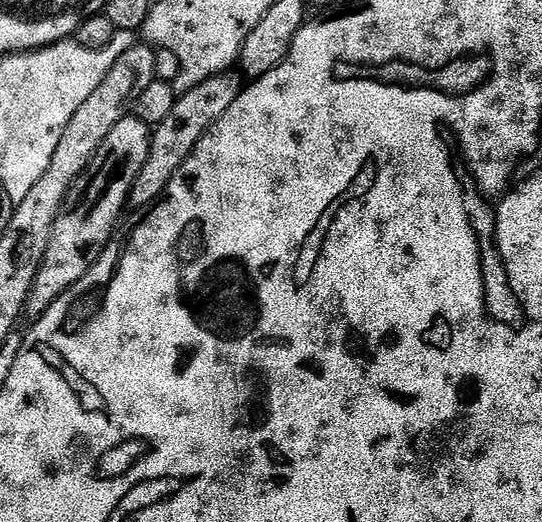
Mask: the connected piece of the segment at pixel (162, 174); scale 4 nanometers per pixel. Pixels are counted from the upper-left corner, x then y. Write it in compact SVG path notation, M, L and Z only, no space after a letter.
M226 70L219 76L207 78L191 90L181 92L171 114L167 114L165 121L152 129L147 162L135 182L133 193L129 195L129 204L132 207L148 209L154 200L164 196L165 188L171 178L175 178L179 166L183 166L183 162L189 160L191 153L197 151L197 144L205 137L205 131L213 127L215 121L229 109L231 102L235 102L235 98L239 98L243 80L240 75L237 77L232 76L233 74L232 71Z

